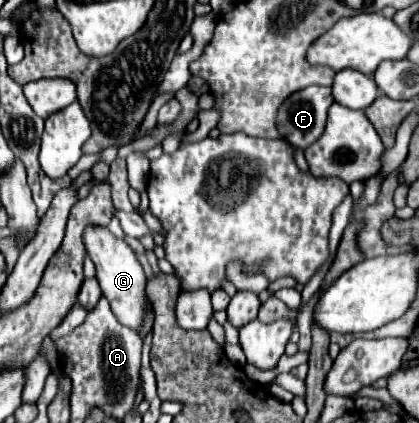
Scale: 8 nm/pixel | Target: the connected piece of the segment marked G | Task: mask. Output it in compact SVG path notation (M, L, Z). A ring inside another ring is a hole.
M88 226L82 240L88 256L96 266L96 278L100 282L102 294L108 298L112 306L114 316L120 324L138 330L142 326L146 310L146 276L140 262L136 260L136 254L124 238L116 238L106 226Z

